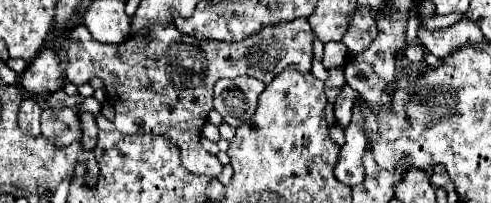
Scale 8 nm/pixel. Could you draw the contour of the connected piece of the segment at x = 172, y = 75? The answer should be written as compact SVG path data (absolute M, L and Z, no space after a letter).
M299 18L291 24L277 24L267 26L259 36L249 36L249 40L243 40L239 44L215 44L209 40L191 40L191 36L177 30L175 24L171 28L155 28L149 38L134 38L120 44L99 44L85 26L77 26L71 30L67 38L67 80L75 86L88 83L93 76L101 78L105 82L105 94L107 104L115 108L115 128L117 130L163 130L163 136L175 142L175 146L181 152L181 162L187 170L195 174L207 174L217 178L221 172L221 162L217 156L209 156L199 146L201 126L205 124L207 114L213 106L213 84L219 78L237 78L237 76L251 76L261 80L263 84L269 84L277 76L277 68L293 64L301 74L311 70L313 62L313 40L315 34L311 32L311 26L307 18Z

